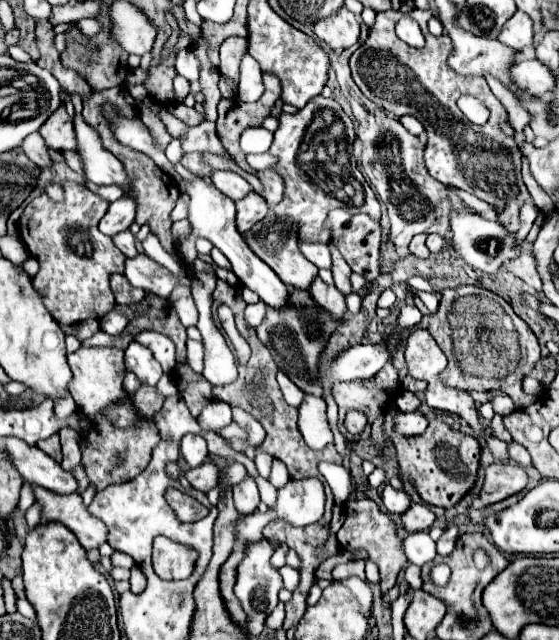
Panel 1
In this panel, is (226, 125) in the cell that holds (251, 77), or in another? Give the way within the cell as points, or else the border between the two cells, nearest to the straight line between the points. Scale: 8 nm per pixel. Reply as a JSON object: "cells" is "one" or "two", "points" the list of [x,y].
{"cells":"two","points":[[237,95],[238,98],[240,100],[243,100],[244,102],[257,102],[262,97],[262,94],[265,90],[265,86],[263,83],[263,73]]}

